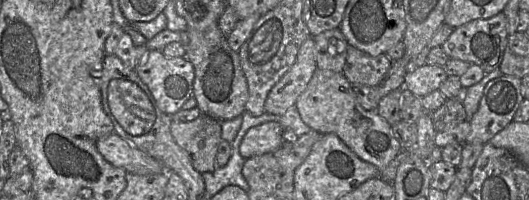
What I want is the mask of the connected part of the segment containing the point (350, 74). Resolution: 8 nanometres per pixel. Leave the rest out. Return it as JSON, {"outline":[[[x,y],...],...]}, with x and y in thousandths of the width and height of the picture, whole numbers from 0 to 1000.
{"outline":[[[660,225],[647,365],[665,430],[709,435],[739,340],[741,310],[732,270],[699,280]]]}

